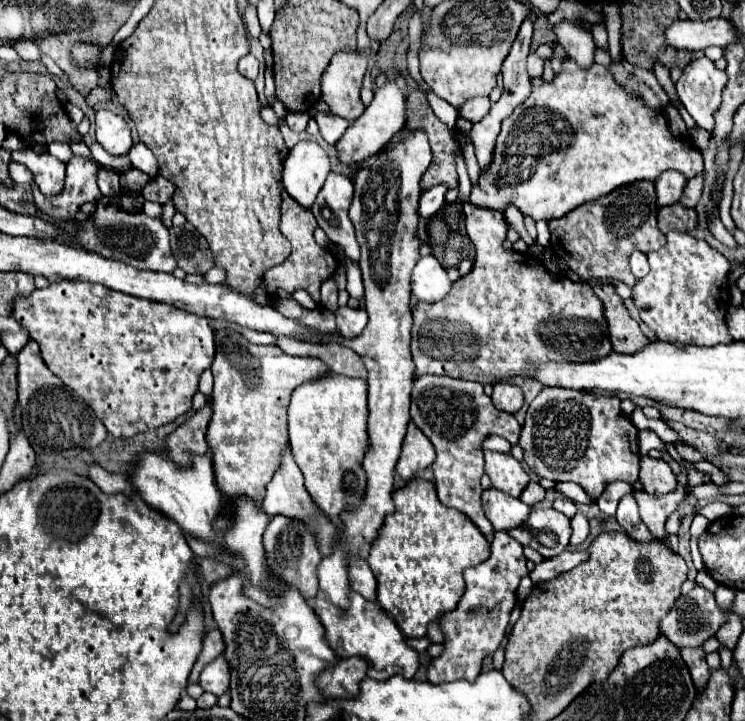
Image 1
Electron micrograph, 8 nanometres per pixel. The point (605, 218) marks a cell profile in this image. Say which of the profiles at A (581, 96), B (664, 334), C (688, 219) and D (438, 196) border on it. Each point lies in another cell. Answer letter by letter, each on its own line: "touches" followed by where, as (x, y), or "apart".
A: touches (601, 196)
B: touches (660, 247)
C: touches (657, 223)
D: apart

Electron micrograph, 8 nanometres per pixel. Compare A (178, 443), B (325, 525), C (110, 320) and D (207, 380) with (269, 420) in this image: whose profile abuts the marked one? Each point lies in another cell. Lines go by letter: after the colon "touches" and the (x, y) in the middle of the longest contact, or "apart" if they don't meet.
A: touches (207, 427)
B: touches (273, 474)
C: touches (215, 348)
D: touches (214, 382)

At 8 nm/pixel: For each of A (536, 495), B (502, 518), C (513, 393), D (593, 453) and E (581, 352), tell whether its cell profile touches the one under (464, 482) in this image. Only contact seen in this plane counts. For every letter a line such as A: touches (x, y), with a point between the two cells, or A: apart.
A: apart
B: touches (484, 512)
C: touches (500, 409)
D: touches (519, 434)
E: touches (451, 377)

